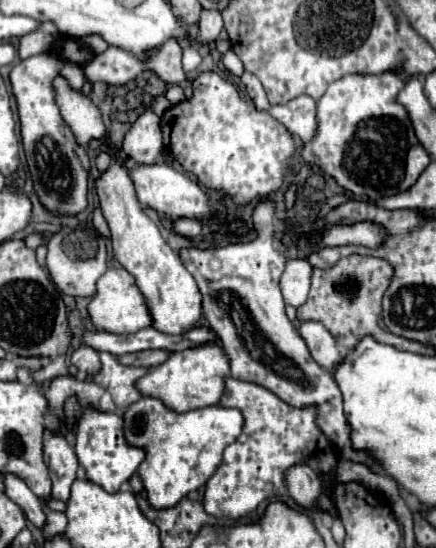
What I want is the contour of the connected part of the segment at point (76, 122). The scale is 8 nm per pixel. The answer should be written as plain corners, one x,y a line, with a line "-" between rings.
56,76
52,88
62,120
70,126
76,142
84,148
92,142
92,138
106,142
106,126
102,122
102,112
92,102
92,98
84,96
82,90
72,88
64,76

